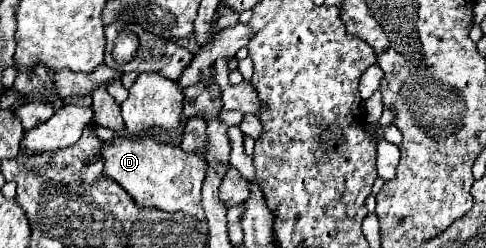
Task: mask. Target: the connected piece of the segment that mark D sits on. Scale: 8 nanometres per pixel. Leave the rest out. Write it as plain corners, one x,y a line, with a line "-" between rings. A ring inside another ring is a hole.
117,138
115,142
105,142
103,144
103,160
105,168
103,174
107,178
113,178
127,190
127,194
135,200
137,206
143,208
157,208
163,212
183,212
183,214
193,214
199,220
205,220
205,212
201,208
201,186
207,176
207,162
201,154
187,154
179,146
171,144
159,144
153,138
139,138
139,140
129,140
129,138

